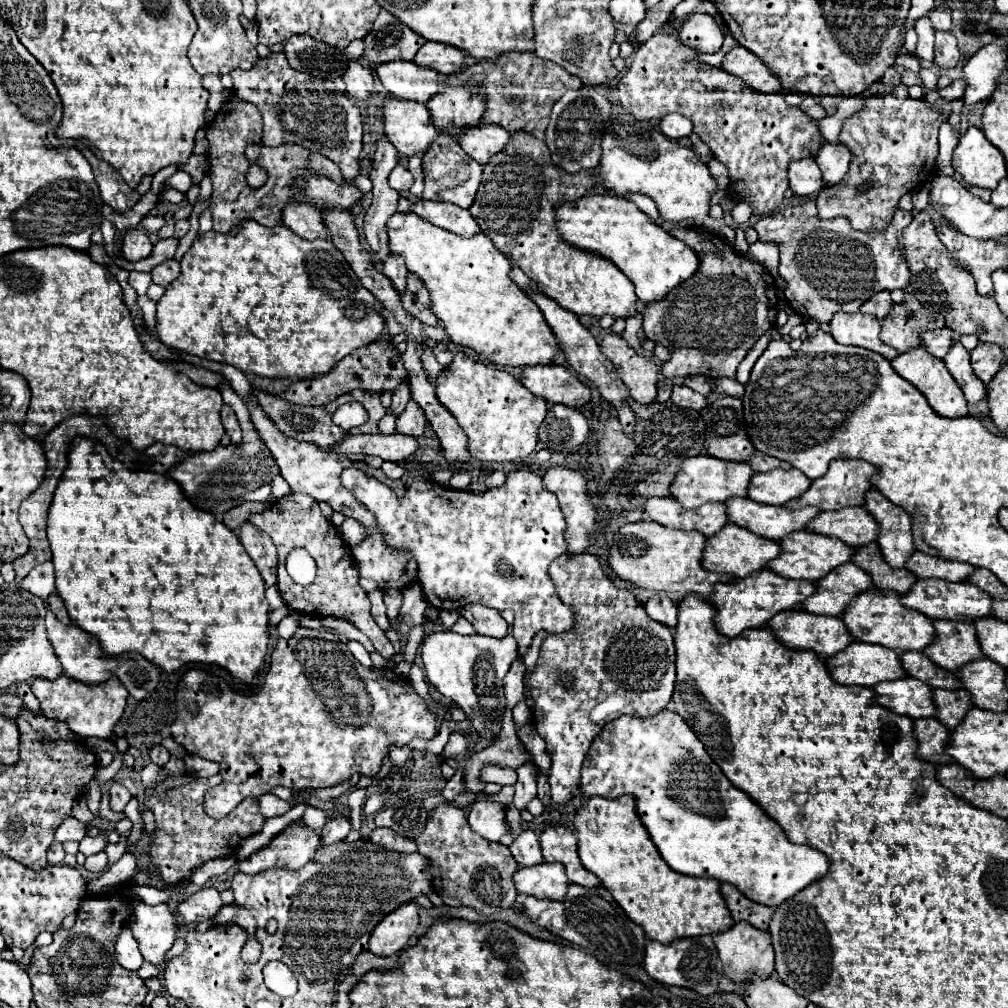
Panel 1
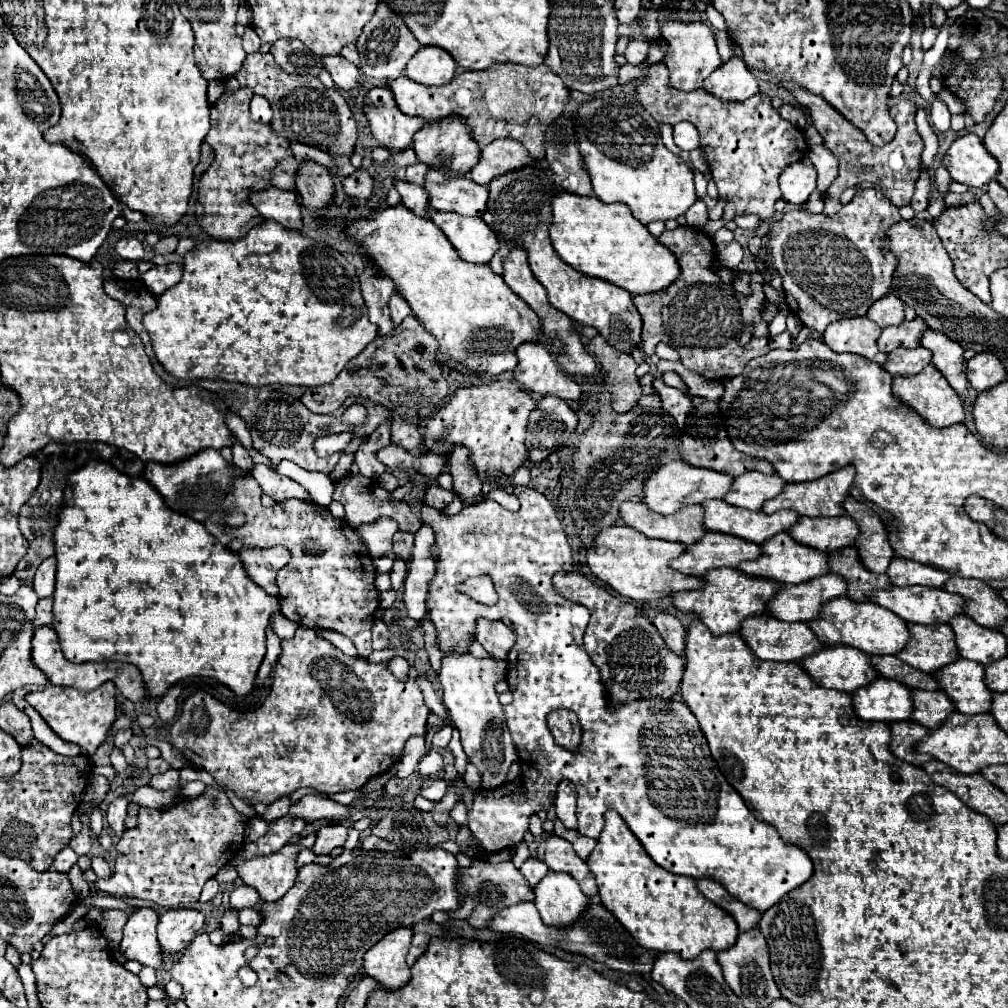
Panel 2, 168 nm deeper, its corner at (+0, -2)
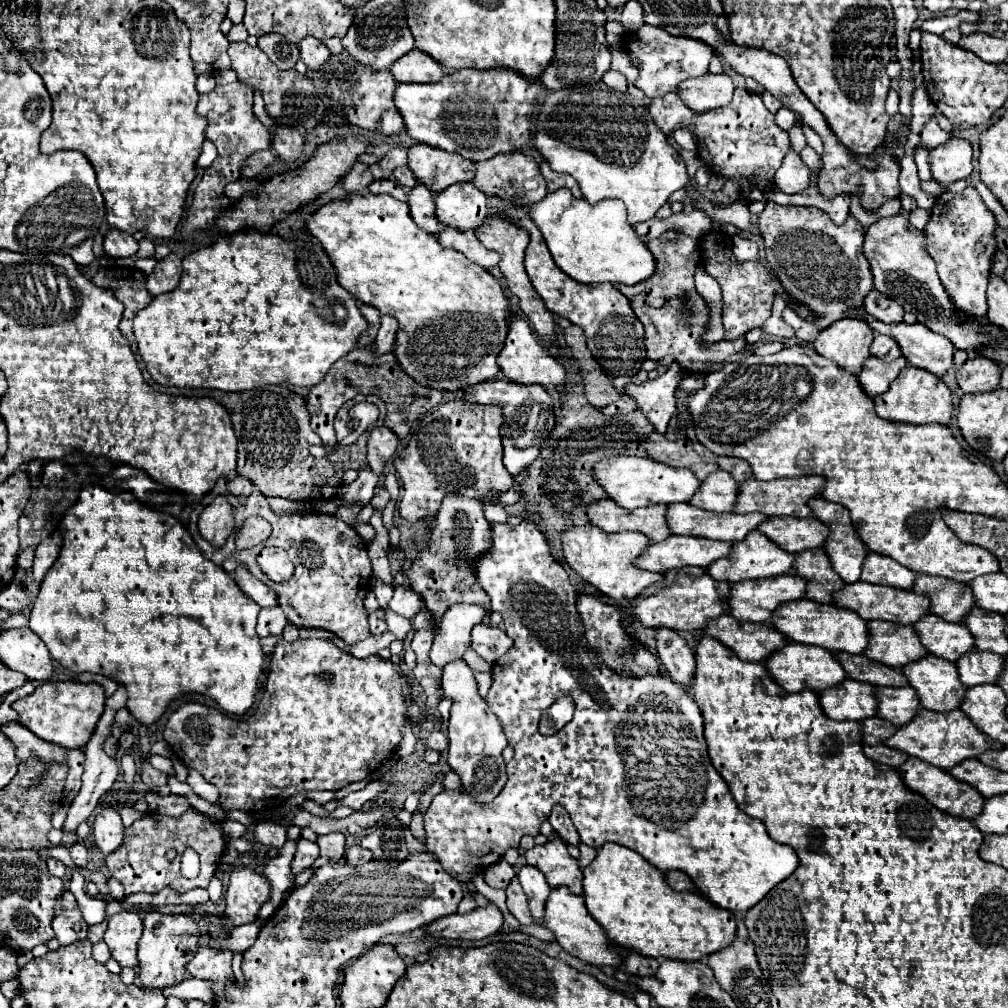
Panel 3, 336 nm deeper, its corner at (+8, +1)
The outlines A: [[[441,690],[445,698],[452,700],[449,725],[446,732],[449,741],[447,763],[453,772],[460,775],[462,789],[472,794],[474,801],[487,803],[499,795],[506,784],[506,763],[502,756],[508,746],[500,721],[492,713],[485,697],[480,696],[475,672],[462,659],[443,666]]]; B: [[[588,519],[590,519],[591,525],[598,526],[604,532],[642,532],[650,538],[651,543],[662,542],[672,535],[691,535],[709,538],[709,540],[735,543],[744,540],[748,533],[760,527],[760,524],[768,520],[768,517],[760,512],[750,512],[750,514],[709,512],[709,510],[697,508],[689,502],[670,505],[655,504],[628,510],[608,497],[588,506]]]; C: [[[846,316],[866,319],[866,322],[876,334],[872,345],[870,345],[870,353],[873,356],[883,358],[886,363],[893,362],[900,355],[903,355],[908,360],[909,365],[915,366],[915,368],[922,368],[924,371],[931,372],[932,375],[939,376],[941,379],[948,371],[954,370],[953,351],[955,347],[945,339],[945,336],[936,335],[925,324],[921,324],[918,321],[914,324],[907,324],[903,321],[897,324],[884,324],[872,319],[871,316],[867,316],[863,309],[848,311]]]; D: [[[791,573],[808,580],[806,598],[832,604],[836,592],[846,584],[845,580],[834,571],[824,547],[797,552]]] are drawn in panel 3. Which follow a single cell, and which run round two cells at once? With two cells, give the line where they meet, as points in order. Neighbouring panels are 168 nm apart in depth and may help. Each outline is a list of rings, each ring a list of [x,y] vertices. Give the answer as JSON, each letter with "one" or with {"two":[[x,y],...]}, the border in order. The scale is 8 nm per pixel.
{"A":"one","B":{"two":[[668,505],[666,510],[667,524],[673,534]]},"C":{"two":[[876,334],[886,333],[889,335],[898,344],[902,354]]},"D":"one"}

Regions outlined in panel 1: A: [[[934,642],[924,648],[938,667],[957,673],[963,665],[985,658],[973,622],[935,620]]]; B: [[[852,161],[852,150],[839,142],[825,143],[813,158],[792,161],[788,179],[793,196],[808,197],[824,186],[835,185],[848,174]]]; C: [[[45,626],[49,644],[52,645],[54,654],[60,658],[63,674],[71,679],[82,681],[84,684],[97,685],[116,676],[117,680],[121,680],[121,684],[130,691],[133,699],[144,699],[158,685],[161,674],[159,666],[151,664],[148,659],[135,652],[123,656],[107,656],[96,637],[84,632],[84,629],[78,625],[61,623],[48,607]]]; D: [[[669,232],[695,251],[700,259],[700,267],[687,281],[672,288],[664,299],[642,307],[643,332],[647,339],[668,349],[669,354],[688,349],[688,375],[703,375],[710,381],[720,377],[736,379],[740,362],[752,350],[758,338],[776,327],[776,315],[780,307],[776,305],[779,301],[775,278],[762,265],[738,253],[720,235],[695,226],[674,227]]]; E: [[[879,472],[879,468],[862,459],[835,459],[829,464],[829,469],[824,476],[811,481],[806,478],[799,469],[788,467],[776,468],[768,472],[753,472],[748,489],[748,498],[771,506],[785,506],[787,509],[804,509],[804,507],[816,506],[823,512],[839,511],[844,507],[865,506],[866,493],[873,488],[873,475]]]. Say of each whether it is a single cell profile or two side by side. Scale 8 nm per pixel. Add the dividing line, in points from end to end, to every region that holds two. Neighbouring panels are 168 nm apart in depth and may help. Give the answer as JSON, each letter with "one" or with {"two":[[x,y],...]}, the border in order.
{"A":"one","B":{"two":[[813,158],[820,172],[825,185]]},"C":"one","D":"one","E":{"two":[[812,481],[800,496],[789,500],[784,505]]}}

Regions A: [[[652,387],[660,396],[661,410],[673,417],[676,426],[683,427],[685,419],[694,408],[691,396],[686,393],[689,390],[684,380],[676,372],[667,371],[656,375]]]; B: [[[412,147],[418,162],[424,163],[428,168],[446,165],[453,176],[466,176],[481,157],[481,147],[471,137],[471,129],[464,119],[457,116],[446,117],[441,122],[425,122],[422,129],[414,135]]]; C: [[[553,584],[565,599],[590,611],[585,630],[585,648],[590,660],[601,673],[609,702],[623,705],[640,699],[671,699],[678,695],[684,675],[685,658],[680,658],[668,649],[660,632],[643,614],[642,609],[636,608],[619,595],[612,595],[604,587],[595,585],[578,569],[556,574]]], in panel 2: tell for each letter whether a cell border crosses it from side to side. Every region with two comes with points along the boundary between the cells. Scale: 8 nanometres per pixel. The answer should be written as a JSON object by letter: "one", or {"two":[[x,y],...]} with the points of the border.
{"A":{"two":[[660,375],[669,385],[685,392]]},"B":"one","C":"one"}

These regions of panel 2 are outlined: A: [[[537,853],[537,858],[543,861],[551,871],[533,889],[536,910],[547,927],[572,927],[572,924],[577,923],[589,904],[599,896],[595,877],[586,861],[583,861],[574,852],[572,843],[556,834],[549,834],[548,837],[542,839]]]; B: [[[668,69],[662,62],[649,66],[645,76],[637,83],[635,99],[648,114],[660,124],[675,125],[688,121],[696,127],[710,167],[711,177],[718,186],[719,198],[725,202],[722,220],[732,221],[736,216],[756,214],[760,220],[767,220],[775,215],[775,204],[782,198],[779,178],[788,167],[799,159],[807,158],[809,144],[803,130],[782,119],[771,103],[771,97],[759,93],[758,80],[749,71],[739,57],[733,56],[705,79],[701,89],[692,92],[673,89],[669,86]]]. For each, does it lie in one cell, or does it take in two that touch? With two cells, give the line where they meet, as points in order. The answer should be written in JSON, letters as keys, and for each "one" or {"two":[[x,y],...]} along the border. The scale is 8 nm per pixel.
{"A":{"two":[[551,870],[567,872],[579,888],[586,895],[594,899]]},"B":{"two":[[701,88],[724,101],[741,101],[758,92]]}}

